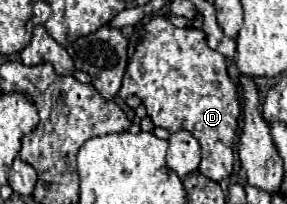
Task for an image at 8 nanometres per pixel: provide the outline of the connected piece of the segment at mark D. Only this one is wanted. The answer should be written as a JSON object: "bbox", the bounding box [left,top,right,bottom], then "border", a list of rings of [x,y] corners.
{"bbox":[118,18,240,182],"border":[[[152,18],[140,28],[140,36],[142,42],[134,48],[118,96],[140,96],[152,122],[172,134],[178,130],[192,132],[202,146],[198,170],[216,182],[228,178],[234,162],[232,148],[240,118],[240,102],[236,84],[226,70],[226,58],[210,50],[204,30],[178,28],[170,20]]]}

